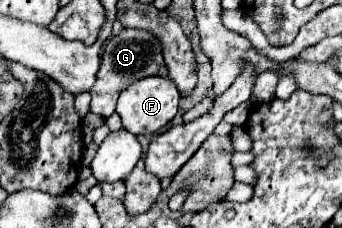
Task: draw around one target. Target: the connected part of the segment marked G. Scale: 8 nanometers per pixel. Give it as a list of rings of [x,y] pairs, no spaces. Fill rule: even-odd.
[[[124,28],[118,36],[110,38],[108,44],[104,46],[98,80],[96,80],[94,88],[90,90],[90,94],[92,94],[92,104],[90,104],[92,114],[98,114],[98,116],[102,116],[102,118],[108,118],[110,114],[114,114],[118,94],[120,94],[126,86],[130,86],[132,82],[136,82],[136,80],[140,80],[140,78],[146,78],[146,76],[168,76],[166,64],[164,64],[164,60],[162,60],[160,44],[158,44],[158,40],[156,40],[150,32],[146,32],[146,30]]]

